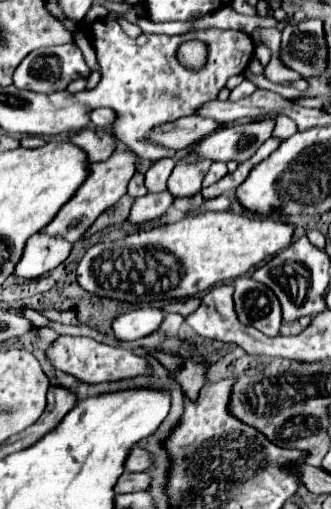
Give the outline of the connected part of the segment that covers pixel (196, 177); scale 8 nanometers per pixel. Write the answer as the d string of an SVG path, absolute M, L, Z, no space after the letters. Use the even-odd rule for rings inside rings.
M203 160L201 162L177 162L171 176L169 176L169 182L167 182L167 188L173 196L181 198L181 196L191 196L195 192L201 190L201 182L203 182L203 176L207 174L209 166L213 162L209 160Z

